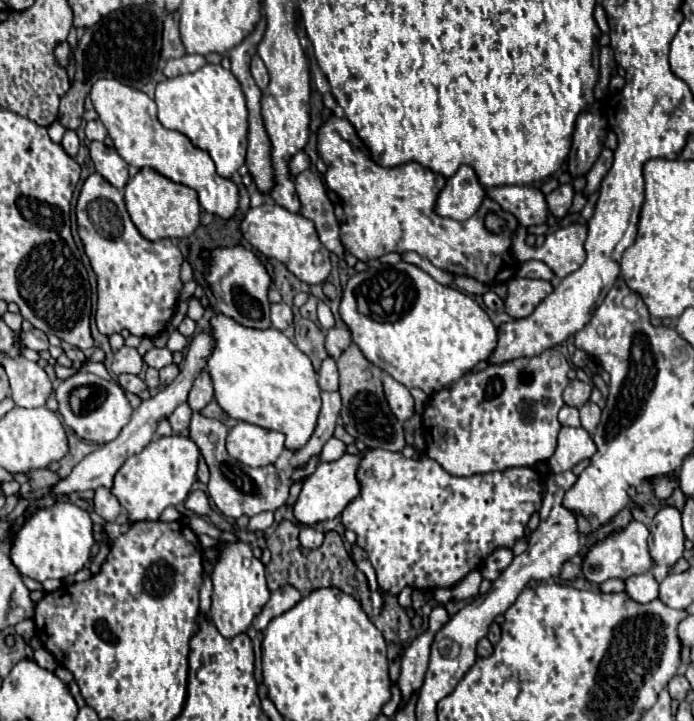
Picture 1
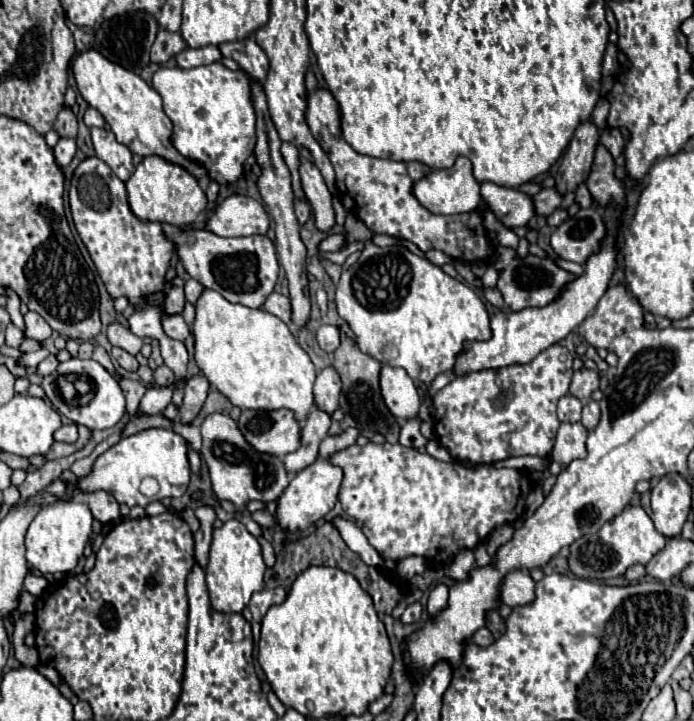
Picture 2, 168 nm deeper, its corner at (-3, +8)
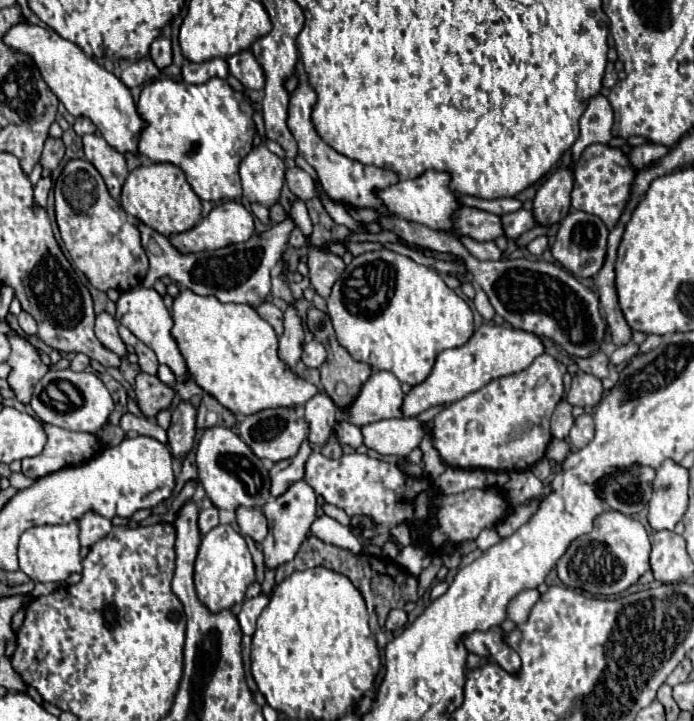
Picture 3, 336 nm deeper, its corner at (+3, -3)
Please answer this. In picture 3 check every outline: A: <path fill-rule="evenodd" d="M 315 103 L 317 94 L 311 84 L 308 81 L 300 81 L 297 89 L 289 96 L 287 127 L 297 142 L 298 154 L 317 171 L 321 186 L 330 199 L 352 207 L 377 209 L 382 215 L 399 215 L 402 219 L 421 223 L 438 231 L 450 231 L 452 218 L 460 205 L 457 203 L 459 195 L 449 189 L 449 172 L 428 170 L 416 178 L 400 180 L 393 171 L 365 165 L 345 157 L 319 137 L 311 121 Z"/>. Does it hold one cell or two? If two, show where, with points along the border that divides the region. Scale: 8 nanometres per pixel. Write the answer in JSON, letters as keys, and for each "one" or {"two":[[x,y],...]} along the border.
{"A":{"two":[[400,180],[397,180],[392,185],[381,188],[376,193],[376,196],[390,213]]}}

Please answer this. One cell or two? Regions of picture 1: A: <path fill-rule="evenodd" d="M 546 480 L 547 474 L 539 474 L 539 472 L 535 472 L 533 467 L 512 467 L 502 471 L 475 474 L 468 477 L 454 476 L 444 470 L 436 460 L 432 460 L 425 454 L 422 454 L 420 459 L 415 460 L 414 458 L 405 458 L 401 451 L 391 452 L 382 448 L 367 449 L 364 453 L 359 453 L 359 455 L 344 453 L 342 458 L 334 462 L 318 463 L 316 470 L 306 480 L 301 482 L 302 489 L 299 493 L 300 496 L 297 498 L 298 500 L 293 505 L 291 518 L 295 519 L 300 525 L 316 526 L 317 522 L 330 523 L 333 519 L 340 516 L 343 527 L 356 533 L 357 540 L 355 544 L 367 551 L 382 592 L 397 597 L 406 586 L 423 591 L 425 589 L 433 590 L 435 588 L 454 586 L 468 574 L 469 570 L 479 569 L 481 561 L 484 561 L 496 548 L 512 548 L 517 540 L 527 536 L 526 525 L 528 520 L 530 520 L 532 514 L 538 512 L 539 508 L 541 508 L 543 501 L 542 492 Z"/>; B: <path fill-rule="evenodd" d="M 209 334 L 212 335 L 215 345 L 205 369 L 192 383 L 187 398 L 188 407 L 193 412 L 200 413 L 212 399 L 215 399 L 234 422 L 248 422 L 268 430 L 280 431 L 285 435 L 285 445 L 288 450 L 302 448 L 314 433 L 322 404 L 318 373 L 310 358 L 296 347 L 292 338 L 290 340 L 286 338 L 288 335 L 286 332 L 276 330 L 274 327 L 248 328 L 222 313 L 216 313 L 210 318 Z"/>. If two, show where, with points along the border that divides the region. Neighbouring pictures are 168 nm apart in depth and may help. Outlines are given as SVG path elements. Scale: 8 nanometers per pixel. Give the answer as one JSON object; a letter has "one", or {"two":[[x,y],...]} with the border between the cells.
{"A":{"two":[[363,453],[360,456],[355,471],[359,492],[343,508],[340,515]]},"B":{"two":[[205,368],[211,379],[214,398]]}}

